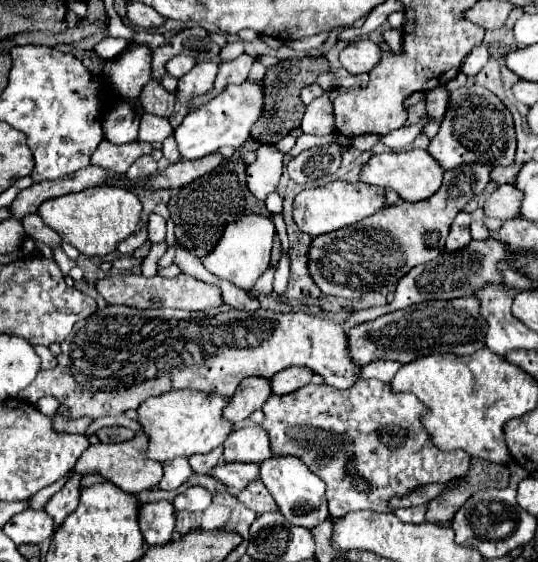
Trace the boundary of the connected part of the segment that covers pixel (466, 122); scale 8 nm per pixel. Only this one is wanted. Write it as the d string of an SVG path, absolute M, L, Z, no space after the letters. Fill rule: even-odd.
M465 84L449 94L449 106L437 136L429 144L429 154L443 168L457 168L461 164L487 164L487 166L511 166L515 158L515 124L509 108L499 96L477 84Z

